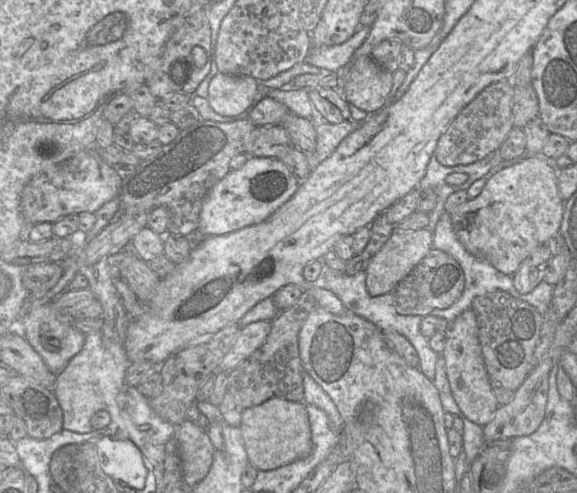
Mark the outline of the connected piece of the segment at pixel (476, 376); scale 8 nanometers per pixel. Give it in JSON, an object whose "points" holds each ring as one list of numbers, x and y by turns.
{"points":[[472,308,462,312,452,324,449,323,445,336,445,347,440,355,445,359,452,396,468,420,479,426,485,426,493,419,499,405,485,369,477,336,476,316]]}

